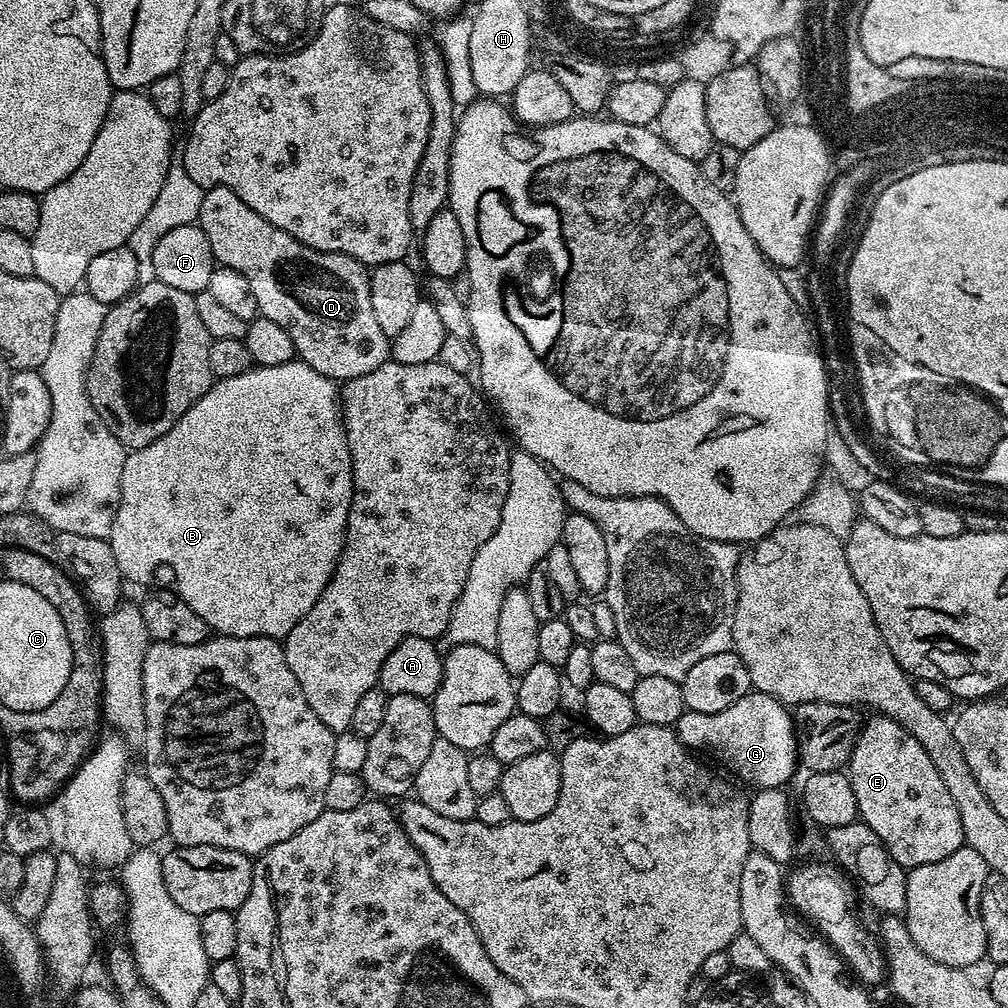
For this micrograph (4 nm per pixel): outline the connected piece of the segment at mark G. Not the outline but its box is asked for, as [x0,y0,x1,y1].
[674,690,798,789]

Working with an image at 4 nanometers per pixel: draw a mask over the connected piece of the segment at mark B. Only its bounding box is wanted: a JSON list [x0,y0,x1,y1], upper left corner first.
[110,358,352,638]

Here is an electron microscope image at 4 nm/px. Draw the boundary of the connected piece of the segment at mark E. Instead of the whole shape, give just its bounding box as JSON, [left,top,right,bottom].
[846,714,965,870]

